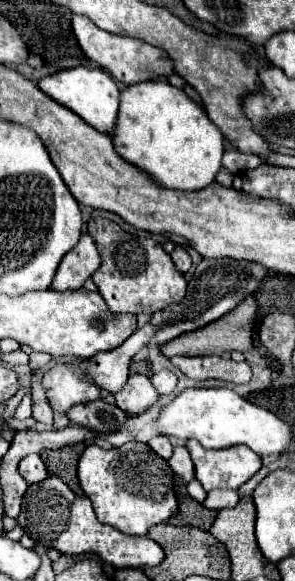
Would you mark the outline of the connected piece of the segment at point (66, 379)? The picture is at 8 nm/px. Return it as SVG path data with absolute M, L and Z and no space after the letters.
M68 362L50 368L44 374L42 386L46 390L52 410L56 412L66 412L76 404L100 398L100 388L94 384L94 380L88 380L84 374L78 372L76 366Z

